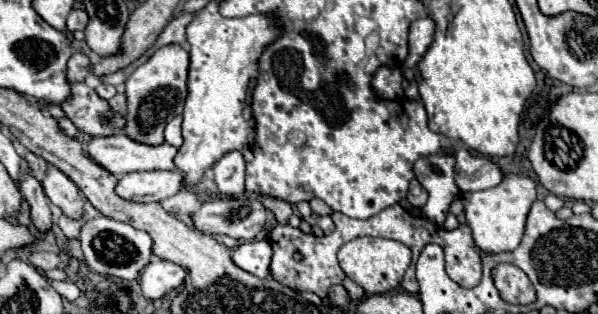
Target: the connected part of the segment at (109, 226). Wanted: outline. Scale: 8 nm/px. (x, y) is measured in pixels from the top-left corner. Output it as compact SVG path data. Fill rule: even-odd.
M106 216L94 218L82 226L80 244L82 244L84 262L88 270L94 274L102 274L106 278L136 280L140 272L150 264L150 258L152 258L152 238L148 232ZM122 264L128 264L128 266L122 266Z

